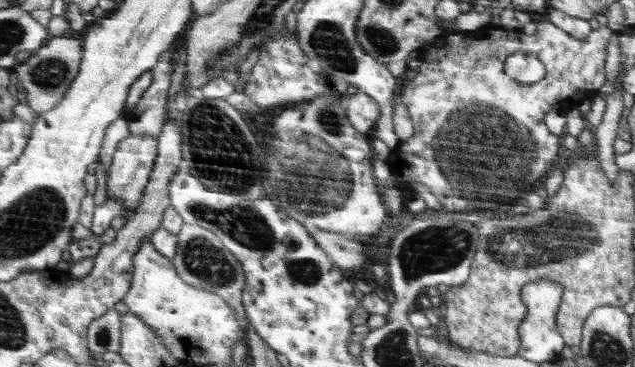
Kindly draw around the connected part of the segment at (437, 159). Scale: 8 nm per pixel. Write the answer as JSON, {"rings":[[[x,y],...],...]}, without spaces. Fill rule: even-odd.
{"rings":[[[545,17],[542,20],[536,21],[537,33],[535,35],[525,35],[522,31],[507,31],[501,26],[488,25],[478,31],[446,31],[439,35],[428,47],[423,47],[422,52],[419,53],[419,65],[416,70],[417,75],[414,79],[411,79],[405,87],[403,87],[403,93],[401,93],[401,100],[411,119],[413,121],[413,135],[407,139],[401,141],[399,147],[395,147],[391,153],[391,157],[387,159],[387,167],[391,171],[391,179],[395,183],[395,187],[401,191],[404,201],[410,196],[416,195],[415,183],[421,183],[425,185],[427,189],[438,199],[445,211],[478,211],[482,209],[488,209],[491,211],[497,211],[513,207],[513,204],[521,201],[521,195],[529,195],[529,191],[533,191],[533,187],[537,187],[537,183],[541,183],[541,179],[545,179],[545,175],[549,175],[549,171],[553,171],[553,164],[557,163],[558,155],[561,155],[561,148],[565,149],[561,144],[563,135],[555,135],[555,133],[549,131],[544,119],[547,117],[547,113],[553,110],[559,110],[562,112],[573,110],[579,107],[585,99],[589,99],[591,95],[595,95],[595,91],[599,87],[605,85],[605,59],[607,59],[607,45],[609,45],[609,39],[615,35],[613,29],[609,29],[606,25],[600,25],[599,29],[593,29],[589,33],[588,37],[584,39],[577,39],[569,35],[563,29],[556,27],[555,24],[549,22]],[[521,51],[535,55],[541,63],[545,66],[546,75],[541,81],[537,83],[523,84],[519,81],[512,80],[504,73],[504,63],[507,57],[510,57],[513,53]]]}

